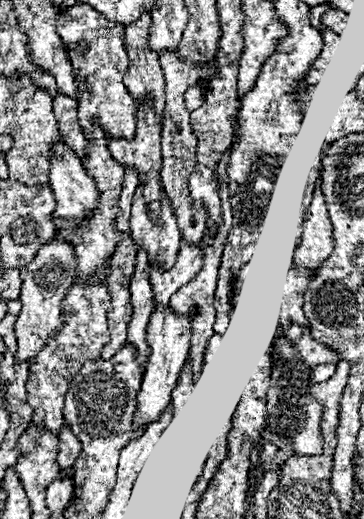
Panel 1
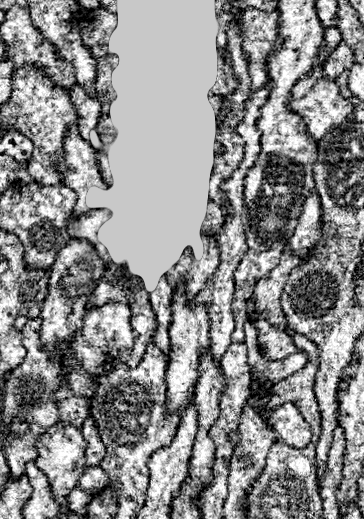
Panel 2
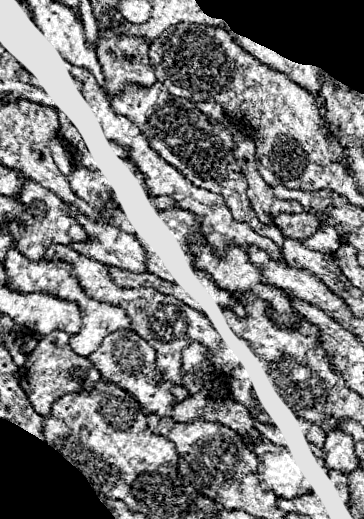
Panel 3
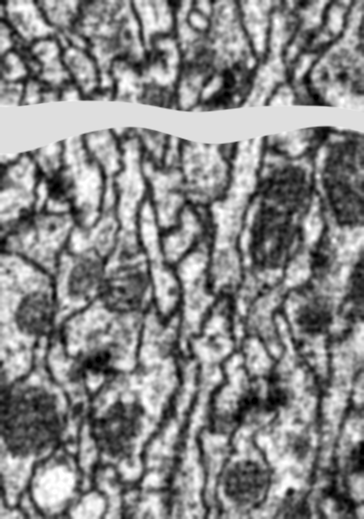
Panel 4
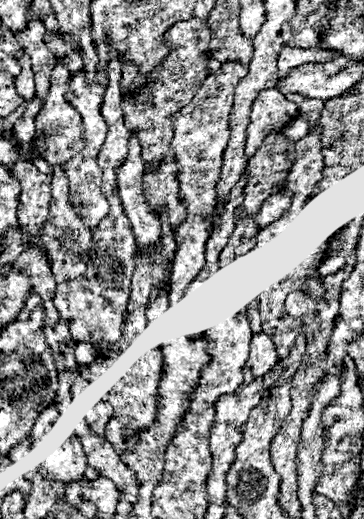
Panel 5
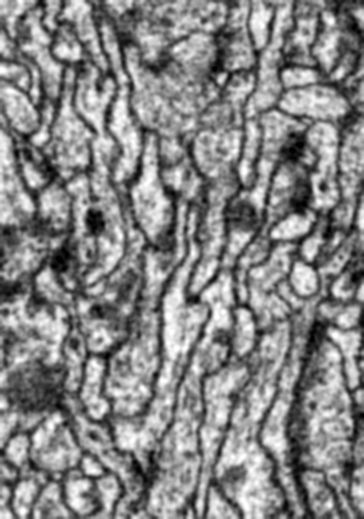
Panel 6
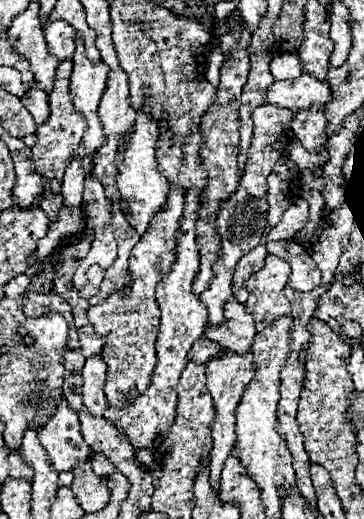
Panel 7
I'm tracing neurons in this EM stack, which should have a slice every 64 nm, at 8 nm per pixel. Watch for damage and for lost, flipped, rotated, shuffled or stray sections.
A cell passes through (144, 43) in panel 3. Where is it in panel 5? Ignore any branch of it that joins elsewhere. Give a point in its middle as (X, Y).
(271, 115)

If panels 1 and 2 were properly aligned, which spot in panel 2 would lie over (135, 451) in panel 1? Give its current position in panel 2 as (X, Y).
(165, 463)

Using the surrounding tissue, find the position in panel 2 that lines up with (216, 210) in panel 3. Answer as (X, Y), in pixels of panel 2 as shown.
(230, 260)

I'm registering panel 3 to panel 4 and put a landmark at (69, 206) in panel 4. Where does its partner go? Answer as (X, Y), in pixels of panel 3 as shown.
(41, 331)

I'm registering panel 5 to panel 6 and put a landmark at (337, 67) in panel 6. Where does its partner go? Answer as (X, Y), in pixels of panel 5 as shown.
(336, 45)

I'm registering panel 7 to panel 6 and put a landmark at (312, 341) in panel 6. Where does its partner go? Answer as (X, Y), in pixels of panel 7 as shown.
(320, 338)

